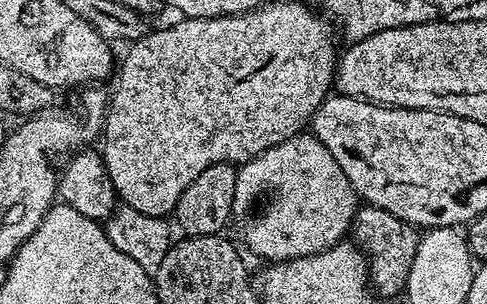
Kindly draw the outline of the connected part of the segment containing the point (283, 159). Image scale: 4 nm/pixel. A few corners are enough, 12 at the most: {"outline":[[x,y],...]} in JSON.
{"outline":[[311,135],[237,168],[233,214],[268,263],[329,249],[358,198]]}

